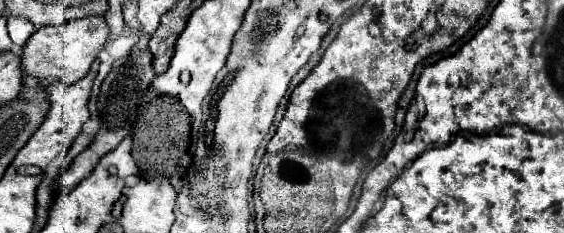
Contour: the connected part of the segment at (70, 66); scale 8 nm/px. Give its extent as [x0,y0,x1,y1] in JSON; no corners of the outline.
[20,16,108,86]

